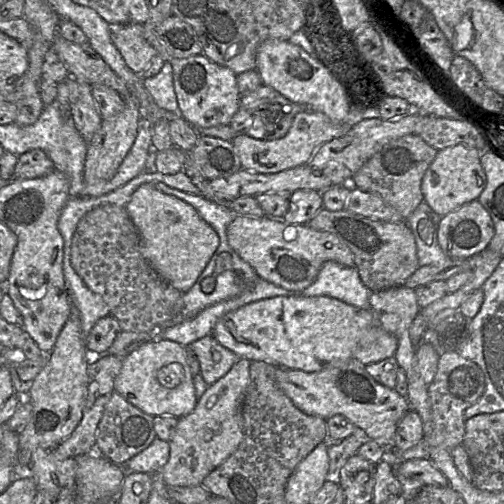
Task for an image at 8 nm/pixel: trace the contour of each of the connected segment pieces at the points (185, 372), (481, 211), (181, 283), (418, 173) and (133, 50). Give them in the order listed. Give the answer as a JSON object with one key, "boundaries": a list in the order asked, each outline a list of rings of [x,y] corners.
{"boundaries":[[[[167,339],[144,343],[126,355],[115,378],[114,390],[132,405],[152,416],[181,418],[191,413],[198,401],[185,347]]],[[[473,200],[441,217],[438,244],[452,259],[464,259],[481,252],[494,235],[487,210]]],[[[154,183],[140,185],[125,209],[138,231],[141,255],[164,281],[183,293],[187,292],[219,246],[215,230],[194,207],[157,190]]],[[[410,134],[398,138],[375,153],[353,176],[354,186],[362,191],[378,194],[383,201],[407,219],[424,200],[421,192],[423,176],[435,159],[438,150],[420,136]]],[[[143,24],[114,26],[111,31],[111,39],[126,65],[137,75],[141,75],[152,59],[158,55],[144,37]]]]}

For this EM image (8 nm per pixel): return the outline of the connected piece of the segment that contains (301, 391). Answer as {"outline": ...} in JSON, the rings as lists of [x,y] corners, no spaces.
{"outline":[[[354,358],[318,372],[277,367],[275,381],[294,405],[306,414],[328,419],[336,414],[347,417],[361,428],[370,439],[393,438],[397,424],[411,409],[408,399],[395,388],[377,382],[365,370],[365,365]]]}

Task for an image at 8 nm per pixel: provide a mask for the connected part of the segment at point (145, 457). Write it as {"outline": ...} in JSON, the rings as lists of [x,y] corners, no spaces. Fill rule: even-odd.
{"outline":[[[156,436],[146,449],[127,460],[125,464],[118,466],[125,466],[126,472],[143,472],[152,475],[154,472],[162,470],[169,455],[169,442]]]}

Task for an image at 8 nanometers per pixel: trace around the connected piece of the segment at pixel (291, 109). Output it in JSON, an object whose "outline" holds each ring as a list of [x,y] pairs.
{"outline":[[[262,84],[254,92],[240,97],[240,109],[251,114],[264,109],[281,109],[289,116],[295,116],[307,107],[290,101],[275,89]]]}

